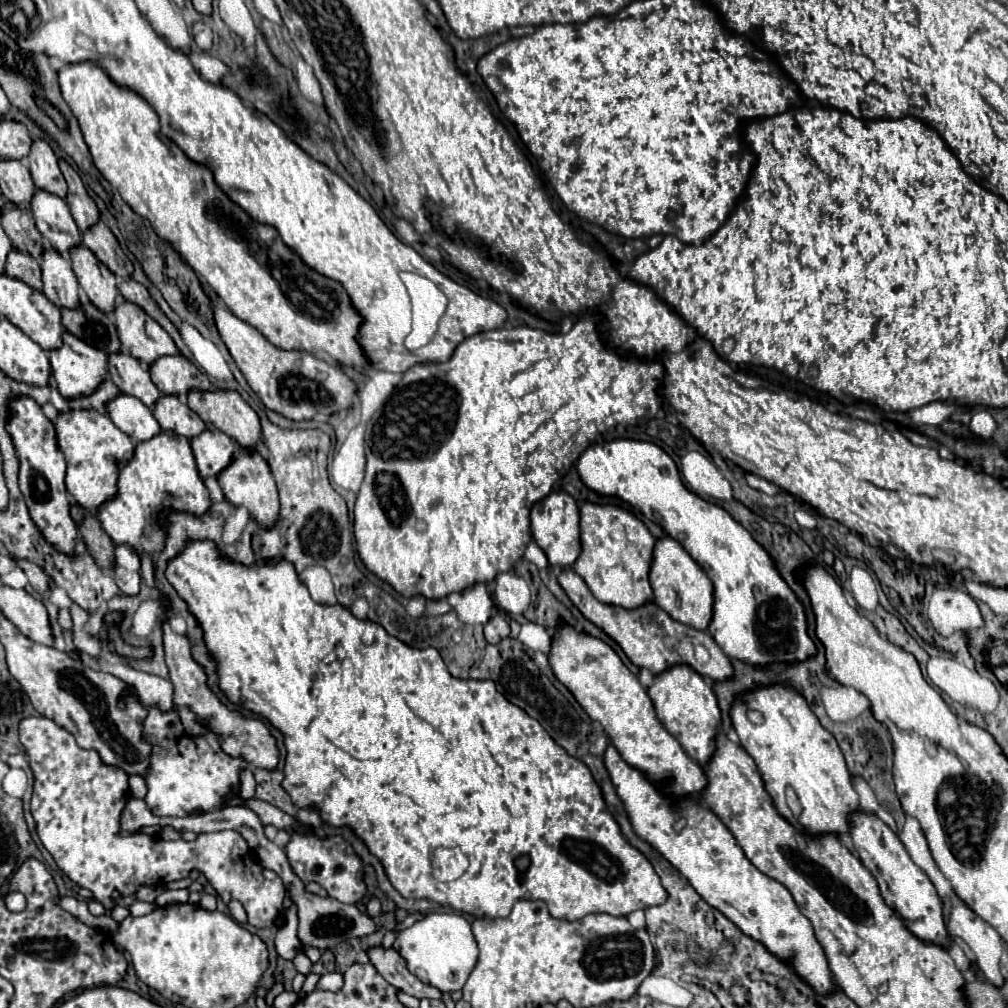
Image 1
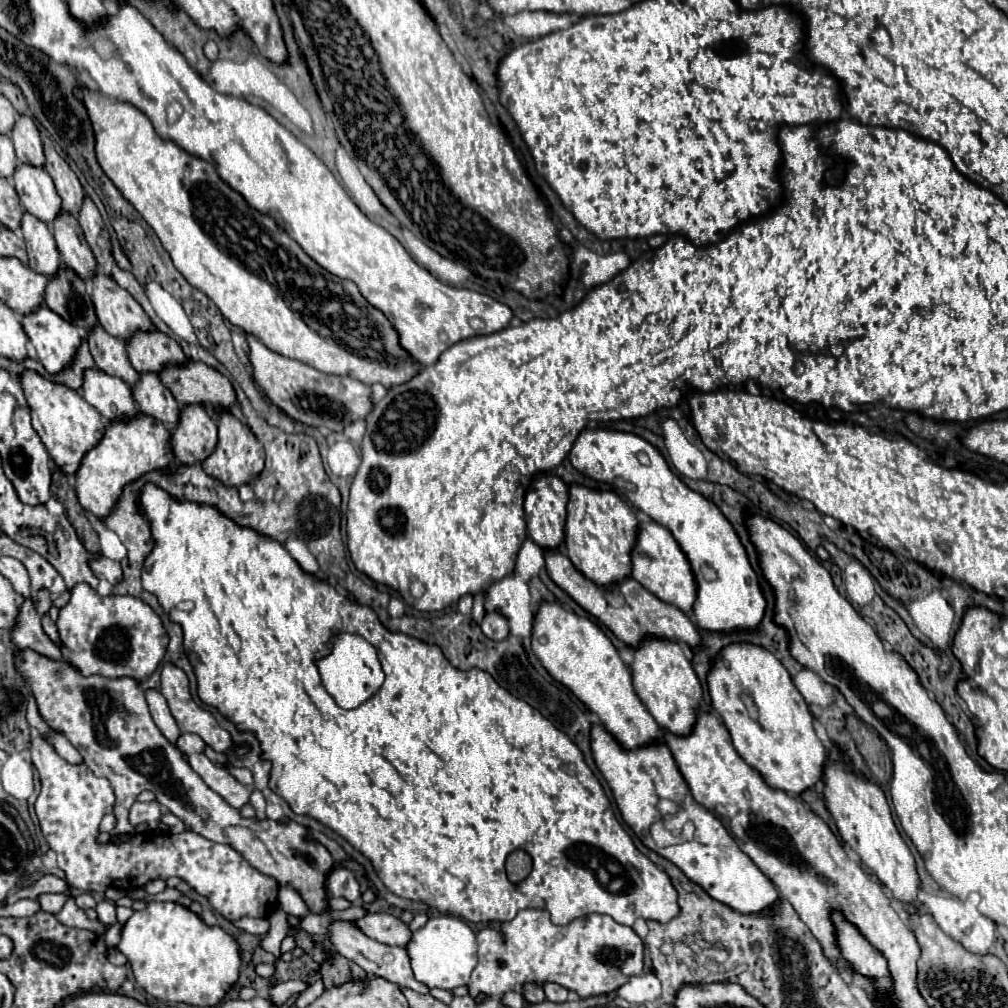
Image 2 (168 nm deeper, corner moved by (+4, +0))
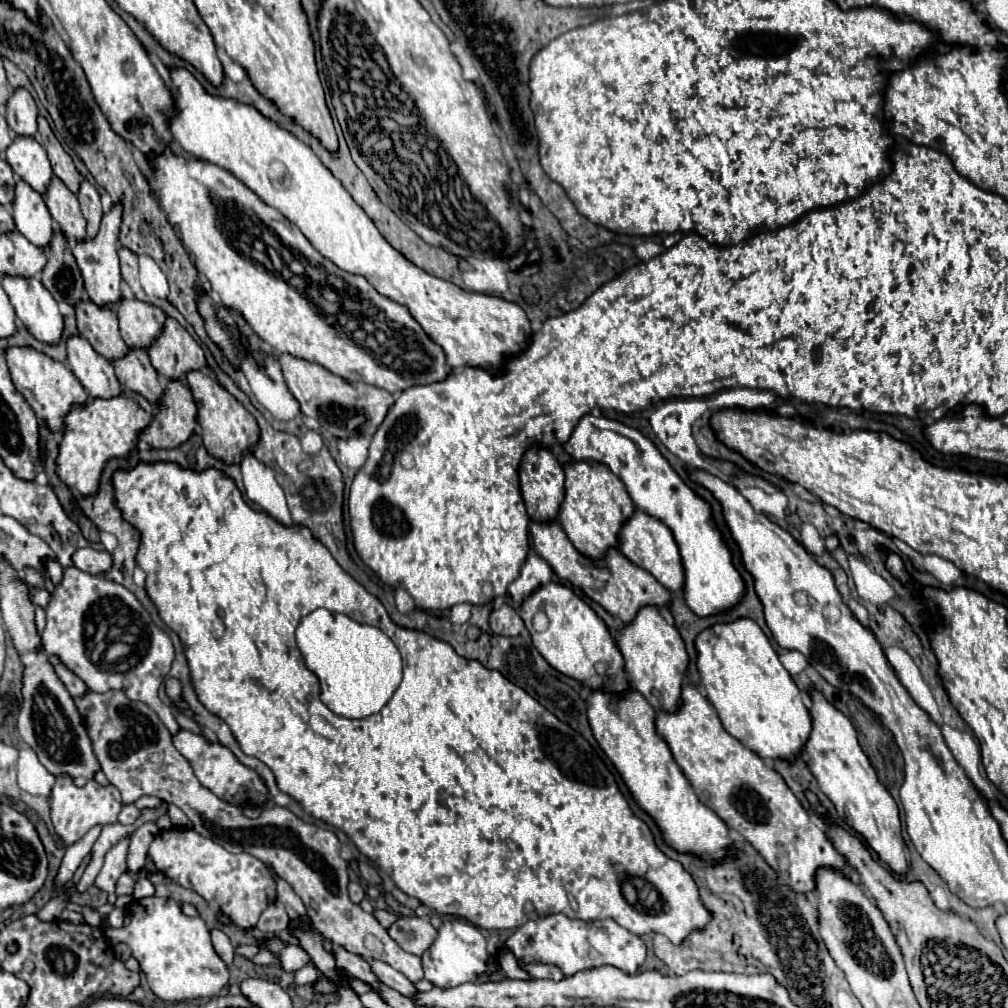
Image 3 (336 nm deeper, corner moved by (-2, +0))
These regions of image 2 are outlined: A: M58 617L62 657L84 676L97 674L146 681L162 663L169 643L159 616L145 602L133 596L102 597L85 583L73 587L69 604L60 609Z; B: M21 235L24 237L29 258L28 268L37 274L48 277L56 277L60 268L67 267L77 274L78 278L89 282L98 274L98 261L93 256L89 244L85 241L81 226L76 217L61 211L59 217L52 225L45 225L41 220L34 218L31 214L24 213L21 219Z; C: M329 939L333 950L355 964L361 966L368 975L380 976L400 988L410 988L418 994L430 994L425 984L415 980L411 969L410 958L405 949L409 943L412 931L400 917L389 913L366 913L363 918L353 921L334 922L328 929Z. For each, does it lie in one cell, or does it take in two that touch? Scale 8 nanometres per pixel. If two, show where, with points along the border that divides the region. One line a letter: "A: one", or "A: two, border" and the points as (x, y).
A: one
B: two, border (51, 226), (51, 233), (58, 250), (59, 259), (63, 265)
C: two, border (353, 921), (369, 937), (389, 945), (404, 947)

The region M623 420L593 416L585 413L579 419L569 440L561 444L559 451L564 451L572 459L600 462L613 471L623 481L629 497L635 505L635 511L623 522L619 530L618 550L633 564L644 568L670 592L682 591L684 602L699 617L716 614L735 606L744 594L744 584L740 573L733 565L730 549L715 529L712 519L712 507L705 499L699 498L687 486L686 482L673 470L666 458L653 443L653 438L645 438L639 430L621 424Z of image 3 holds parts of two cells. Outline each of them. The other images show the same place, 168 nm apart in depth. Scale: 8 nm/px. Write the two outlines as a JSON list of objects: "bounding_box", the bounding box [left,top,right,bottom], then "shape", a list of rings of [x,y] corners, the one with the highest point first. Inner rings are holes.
[{"bounding_box":[558,413,744,617],"shape":[[[585,413],[569,440],[561,444],[558,450],[578,461],[606,464],[623,481],[635,509],[657,518],[671,530],[679,547],[684,571],[684,602],[697,616],[706,617],[735,606],[744,594],[744,584],[739,571],[733,565],[730,549],[721,533],[715,529],[712,507],[683,482],[661,455],[651,436],[645,438],[639,430],[629,428],[622,422],[624,421]]]},{"bounding_box":[618,509,684,592],"shape":[[[636,509],[633,511],[633,515],[623,522],[623,526],[619,530],[618,540],[618,550],[633,564],[647,570],[670,592],[682,591],[684,571],[680,561],[679,547],[675,543],[673,533],[663,522]]]}]

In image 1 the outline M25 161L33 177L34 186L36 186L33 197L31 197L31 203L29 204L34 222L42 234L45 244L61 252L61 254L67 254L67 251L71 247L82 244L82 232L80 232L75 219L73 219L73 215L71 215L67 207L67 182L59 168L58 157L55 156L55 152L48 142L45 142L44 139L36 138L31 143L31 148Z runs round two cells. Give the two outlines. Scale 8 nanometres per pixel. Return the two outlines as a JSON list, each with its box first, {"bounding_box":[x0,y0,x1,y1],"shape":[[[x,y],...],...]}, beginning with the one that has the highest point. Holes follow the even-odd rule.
[{"bounding_box":[26,138,67,198],"shape":[[[41,138],[33,139],[26,164],[33,177],[36,189],[52,192],[60,198],[67,197],[67,182],[59,168],[58,157],[48,142]]]},{"bounding_box":[29,189,82,254],"shape":[[[35,189],[29,207],[45,244],[61,254],[67,254],[71,247],[82,244],[82,232],[67,207],[66,199]]]}]

